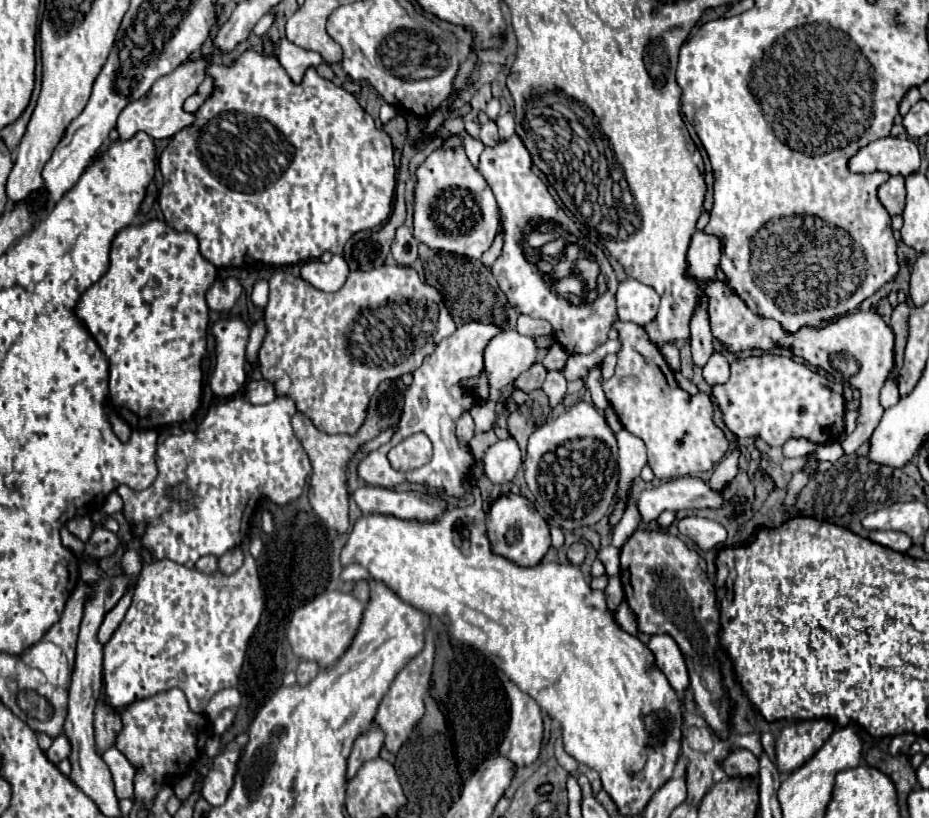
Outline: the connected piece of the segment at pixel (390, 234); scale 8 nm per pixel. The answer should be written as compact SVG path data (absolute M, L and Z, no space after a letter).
M398 181L395 189L394 209L390 219L380 227L380 231L356 233L344 247L344 259L350 269L370 271L374 267L384 265L386 255L390 253L390 245L394 241L396 229L406 219L405 183Z

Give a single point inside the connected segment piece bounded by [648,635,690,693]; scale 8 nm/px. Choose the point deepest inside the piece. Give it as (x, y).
(669, 658)

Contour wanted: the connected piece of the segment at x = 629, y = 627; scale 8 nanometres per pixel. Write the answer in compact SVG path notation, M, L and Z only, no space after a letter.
M622 601L622 605L618 607L618 611L616 611L616 621L618 621L618 625L620 625L624 631L628 631L628 633L632 633L632 635L638 633L636 615L634 615L634 611L626 605L626 601Z

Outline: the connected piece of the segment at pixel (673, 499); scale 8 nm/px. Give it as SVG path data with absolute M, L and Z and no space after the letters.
M682 477L664 485L646 489L638 497L638 511L644 525L650 525L660 517L662 511L686 511L702 507L724 507L728 501L720 493L706 487L702 479Z

